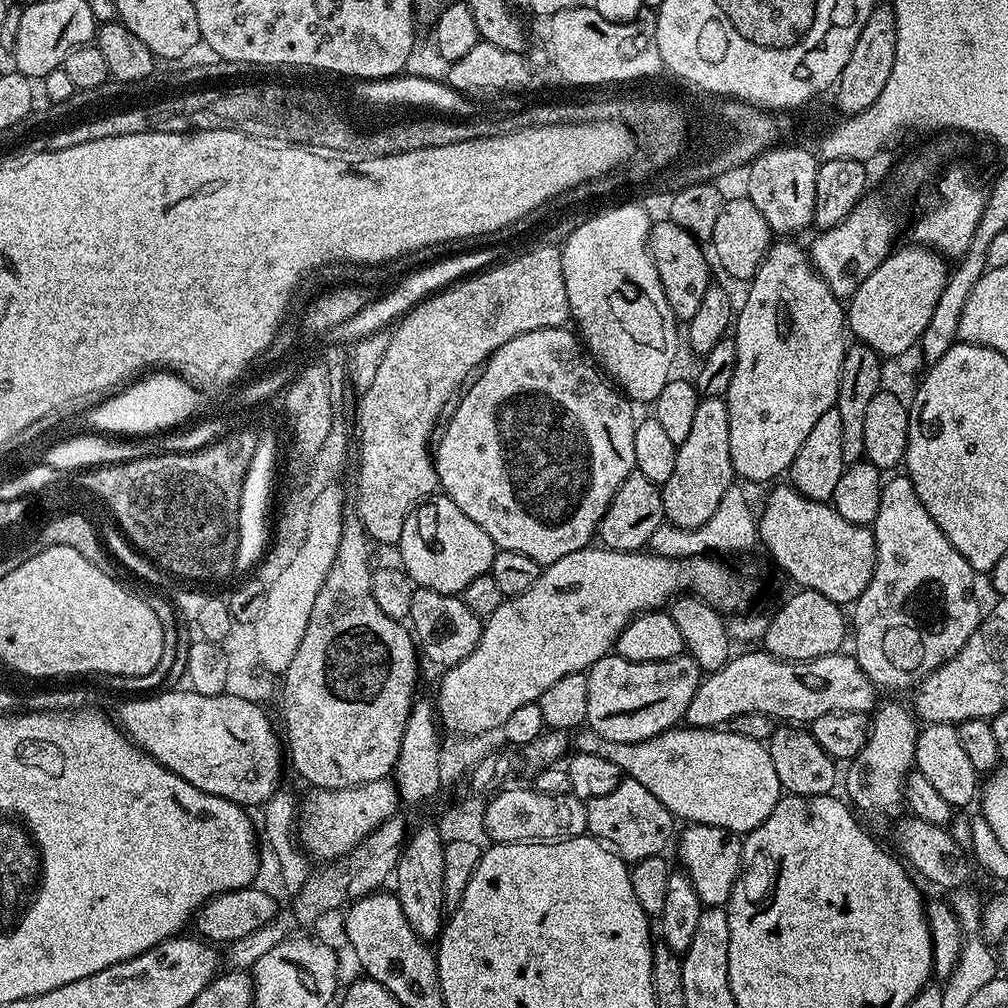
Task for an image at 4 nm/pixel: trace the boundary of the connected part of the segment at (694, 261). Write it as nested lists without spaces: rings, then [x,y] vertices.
[[[667,218],[657,219],[648,235],[648,249],[652,252],[652,261],[656,263],[666,302],[670,302],[670,310],[680,322],[694,318],[702,298],[706,298],[706,290],[713,283],[712,276],[708,273],[709,257],[706,252],[704,257],[700,248],[703,248],[701,241],[694,239],[685,228]]]

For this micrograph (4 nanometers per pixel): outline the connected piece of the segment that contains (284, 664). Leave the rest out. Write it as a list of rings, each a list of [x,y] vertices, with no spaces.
[[[335,488],[320,496],[312,508],[308,543],[296,556],[295,564],[280,576],[279,583],[265,591],[262,614],[253,623],[254,636],[250,639],[261,669],[283,674],[294,662],[302,634],[306,634],[306,622],[310,622],[310,610],[314,610],[314,598],[318,598],[318,590],[322,590],[322,582],[326,582],[326,574],[338,554],[339,538],[344,533],[344,510]]]

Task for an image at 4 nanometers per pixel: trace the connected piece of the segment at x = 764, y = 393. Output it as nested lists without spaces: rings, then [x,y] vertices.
[[[777,239],[772,247],[768,249],[768,253],[764,255],[764,261],[760,263],[760,268],[747,285],[747,288],[749,287],[748,297],[745,298],[744,305],[741,308],[739,305],[734,316],[734,339],[738,346],[738,366],[734,366],[734,382],[730,382],[730,390],[726,397],[728,417],[730,418],[730,462],[732,463],[733,473],[741,481],[753,480],[756,484],[762,483],[763,480],[772,480],[775,476],[782,475],[783,472],[785,475],[791,469],[798,450],[802,450],[802,442],[806,442],[814,422],[818,422],[818,418],[822,418],[822,414],[826,414],[826,410],[835,408],[836,399],[838,398],[840,371],[842,370],[842,362],[846,351],[846,343],[844,344],[844,336],[846,337],[845,305],[842,303],[841,297],[833,294],[828,283],[812,267],[809,253],[805,249],[803,252],[792,240],[795,239]]]

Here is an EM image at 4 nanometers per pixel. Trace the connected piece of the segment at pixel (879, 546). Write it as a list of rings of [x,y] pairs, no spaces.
[[[896,474],[893,480],[885,479],[880,490],[880,501],[878,502],[878,518],[870,525],[874,538],[876,539],[876,561],[874,562],[874,574],[870,578],[870,582],[866,586],[866,590],[862,590],[862,594],[858,597],[855,604],[850,608],[850,628],[856,632],[856,649],[854,655],[858,666],[872,679],[872,683],[877,686],[883,684],[912,684],[919,685],[920,681],[932,673],[940,664],[945,664],[950,658],[954,658],[962,650],[962,646],[966,646],[966,638],[970,638],[970,634],[974,634],[974,630],[981,622],[982,611],[980,612],[980,604],[976,601],[976,584],[974,573],[970,562],[966,562],[966,558],[962,558],[962,554],[958,554],[958,550],[954,550],[954,546],[950,546],[950,538],[946,538],[946,534],[942,534],[942,530],[938,530],[938,522],[934,522],[934,518],[930,518],[926,506],[922,506],[922,498],[918,498],[918,494],[912,485],[912,479],[906,474]]]

